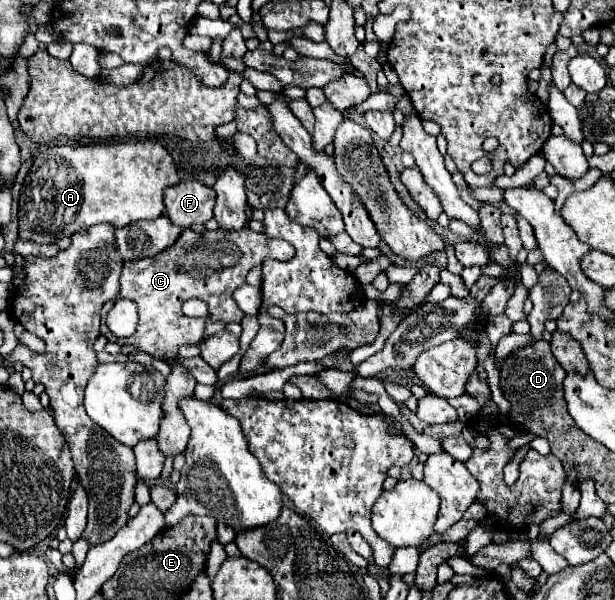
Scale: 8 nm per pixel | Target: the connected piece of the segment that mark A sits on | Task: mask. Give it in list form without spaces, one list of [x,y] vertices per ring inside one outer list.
[[[117,142],[117,144],[85,144],[85,146],[49,146],[35,156],[19,198],[19,236],[37,244],[53,244],[63,236],[71,236],[81,228],[109,222],[123,228],[137,220],[157,218],[163,214],[163,190],[181,178],[171,154],[159,142]]]

